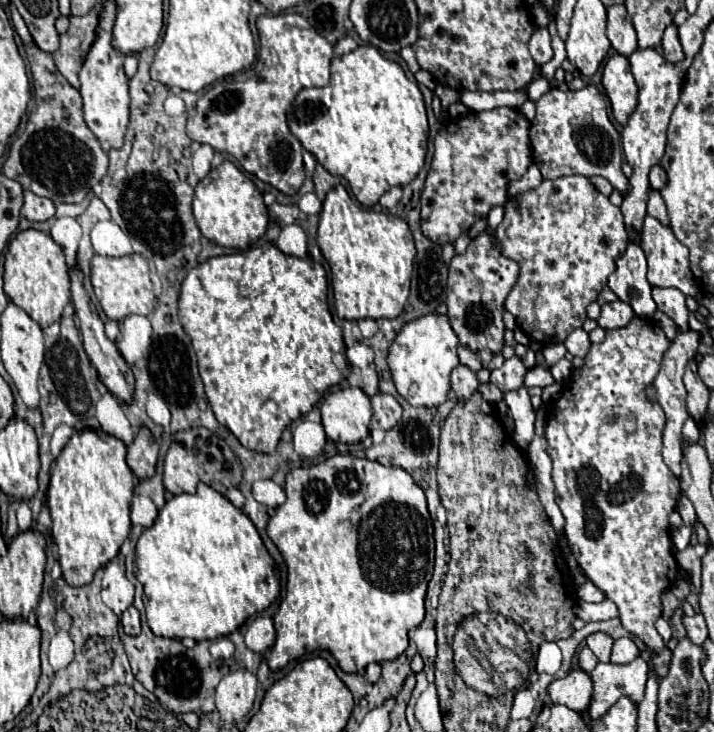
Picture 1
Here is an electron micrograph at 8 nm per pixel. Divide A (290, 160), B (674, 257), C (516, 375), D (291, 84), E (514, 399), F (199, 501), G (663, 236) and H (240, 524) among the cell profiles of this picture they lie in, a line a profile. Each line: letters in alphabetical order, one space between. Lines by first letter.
A D
B G
C
E
F H

